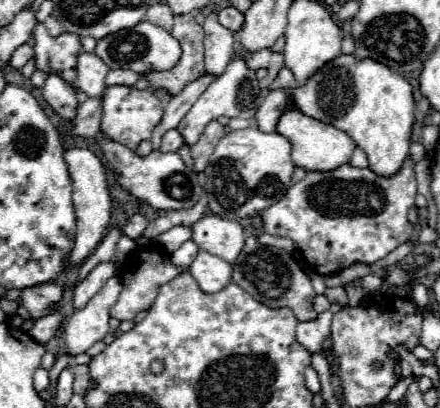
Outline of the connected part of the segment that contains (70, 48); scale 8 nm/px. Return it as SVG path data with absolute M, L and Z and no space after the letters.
M37 23L35 27L37 69L43 69L45 73L59 73L65 81L73 83L79 55L81 55L81 39L75 37L75 33L51 37L43 27L43 23Z

